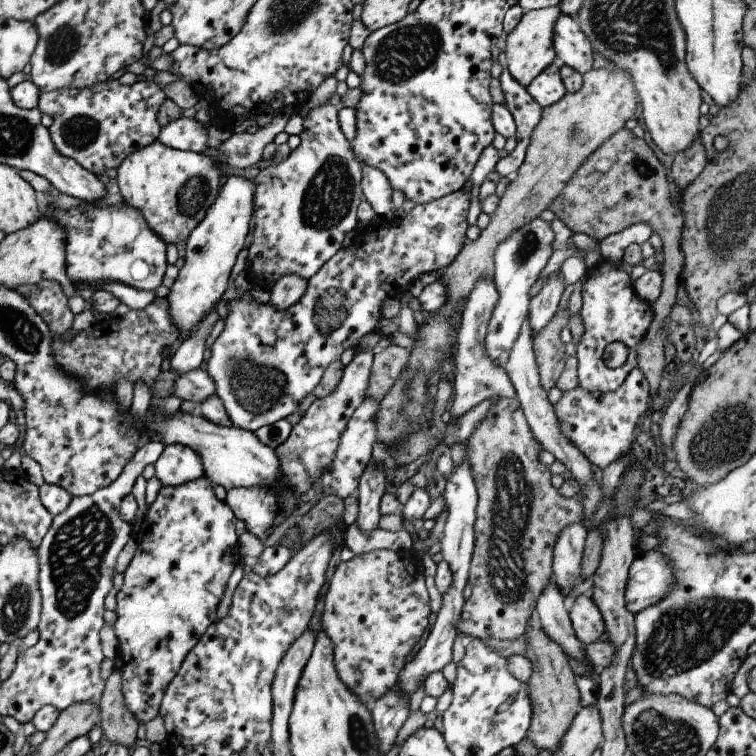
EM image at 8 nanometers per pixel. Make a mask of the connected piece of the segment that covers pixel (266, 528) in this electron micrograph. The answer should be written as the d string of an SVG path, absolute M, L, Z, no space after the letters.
M231 488L226 491L223 502L234 518L243 521L246 531L257 539L266 538L272 532L272 520L278 509L276 493L270 488Z

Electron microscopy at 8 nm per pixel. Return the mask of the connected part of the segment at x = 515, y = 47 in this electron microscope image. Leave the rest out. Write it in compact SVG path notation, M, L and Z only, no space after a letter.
M557 5L534 9L523 13L519 23L507 35L504 49L506 70L509 75L523 87L527 87L531 80L535 79L544 69L552 63L556 63L556 55L553 47L554 25L561 12Z

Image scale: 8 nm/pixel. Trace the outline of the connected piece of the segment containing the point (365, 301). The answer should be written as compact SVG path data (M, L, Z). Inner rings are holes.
M460 189L456 192L447 194L442 198L430 201L429 203L416 204L416 206L413 206L413 208L409 210L408 214L405 214L405 216L403 215L402 217L395 215L393 219L387 219L376 216L367 224L367 226L365 226L365 229L361 231L360 234L357 234L350 246L347 248L342 247L338 252L335 252L335 254L323 264L323 267L319 268L319 271L306 281L307 285L301 299L294 306L291 306L286 310L279 311L273 309L272 305L269 305L268 303L261 305L253 302L249 294L249 291L253 286L249 284L248 279L244 276L243 272L235 279L231 278L228 287L240 289L242 291L242 296L239 300L228 301L230 310L225 318L223 330L221 330L219 336L217 336L213 344L211 344L209 349L211 357L207 361L207 366L205 366L205 372L214 383L215 394L221 400L231 425L239 429L254 432L260 427L274 424L276 421L285 419L286 416L295 413L301 400L312 392L315 389L315 386L320 382L325 368L327 368L331 362L340 361L341 354L346 349L353 349L353 346L357 344L357 340L359 340L363 334L371 332L371 330L377 326L377 322L382 318L381 304L388 298L387 293L390 292L394 286L407 287L408 284L415 280L415 278L418 278L418 276L442 271L445 270L446 267L449 267L451 262L454 262L455 256L459 253L459 250L461 250L467 241L465 235L468 227L466 215L468 214L469 199L470 194L465 189Z

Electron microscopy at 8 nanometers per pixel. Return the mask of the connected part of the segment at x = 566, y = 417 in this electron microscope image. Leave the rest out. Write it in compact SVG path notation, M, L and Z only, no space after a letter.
M635 366L625 381L614 392L589 395L579 386L563 393L553 409L564 436L587 458L590 464L602 471L619 460L634 445L636 421L649 404L648 383L642 371Z

